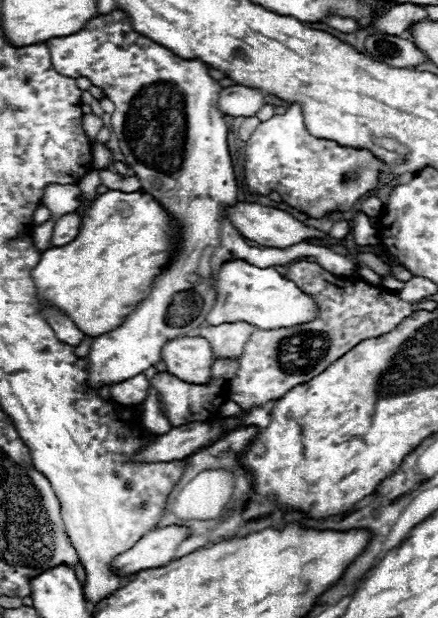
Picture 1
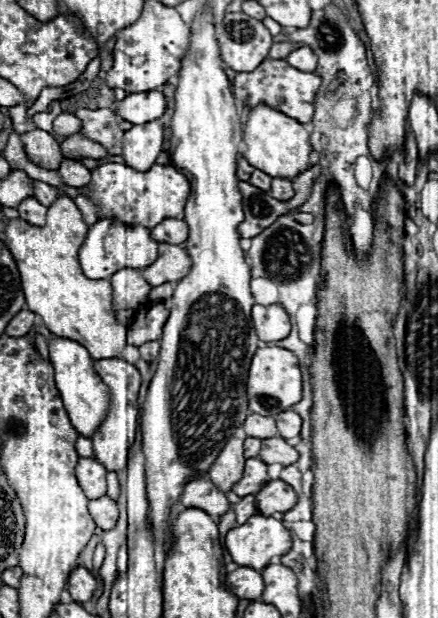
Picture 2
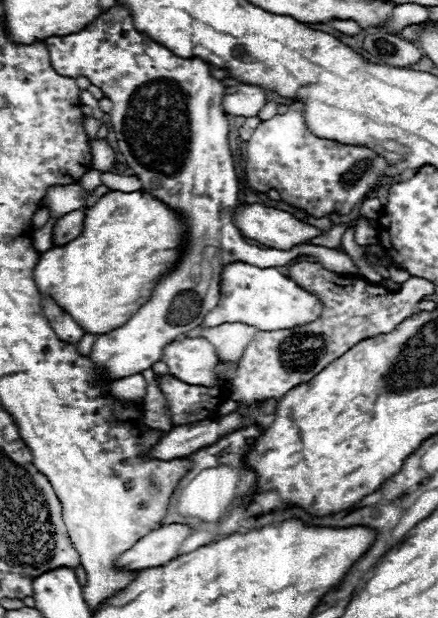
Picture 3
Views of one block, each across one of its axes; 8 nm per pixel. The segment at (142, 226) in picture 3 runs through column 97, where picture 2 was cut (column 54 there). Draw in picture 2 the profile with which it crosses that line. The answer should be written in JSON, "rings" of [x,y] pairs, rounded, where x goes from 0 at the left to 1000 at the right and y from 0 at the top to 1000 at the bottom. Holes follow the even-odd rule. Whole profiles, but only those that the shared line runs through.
{"rings":[[[155,317],[132,320],[105,350],[105,366],[82,369],[55,356],[18,356],[14,372],[18,401],[41,427],[59,492],[73,505],[91,508],[105,531],[137,547],[183,553],[210,579],[279,579],[288,560],[292,528],[265,518],[256,498],[256,460],[247,453],[205,453],[187,443],[178,427],[178,405],[201,379],[201,362],[187,356],[183,340]]]}

